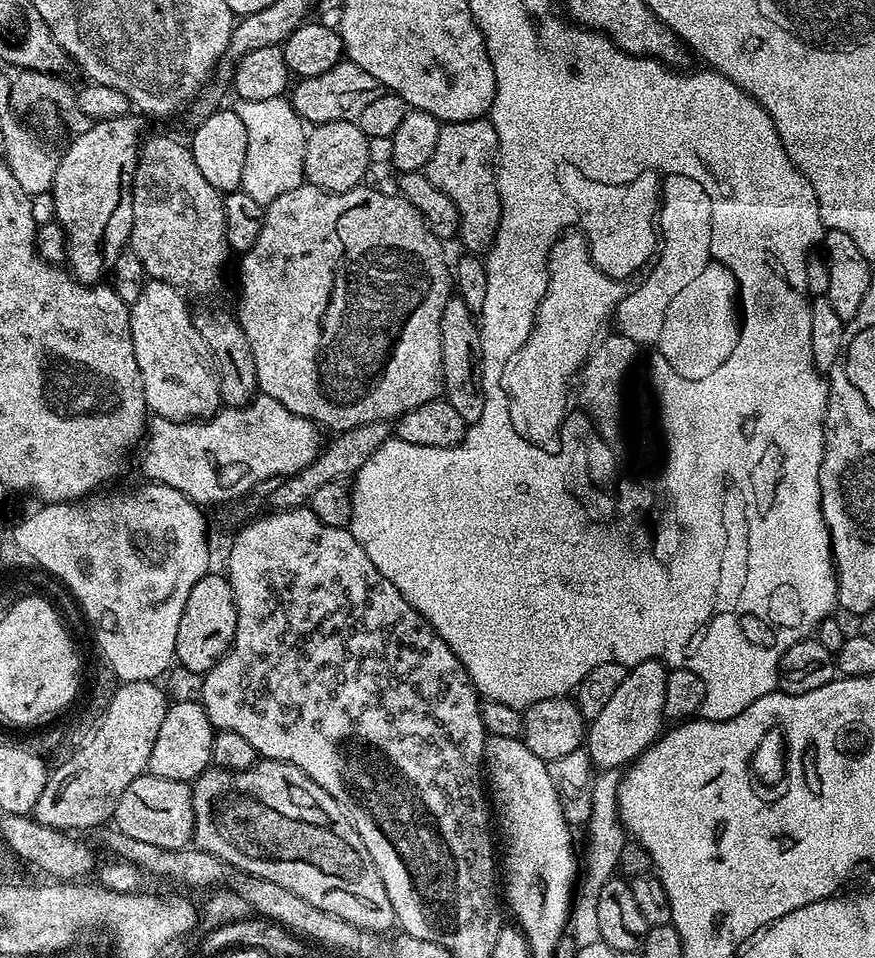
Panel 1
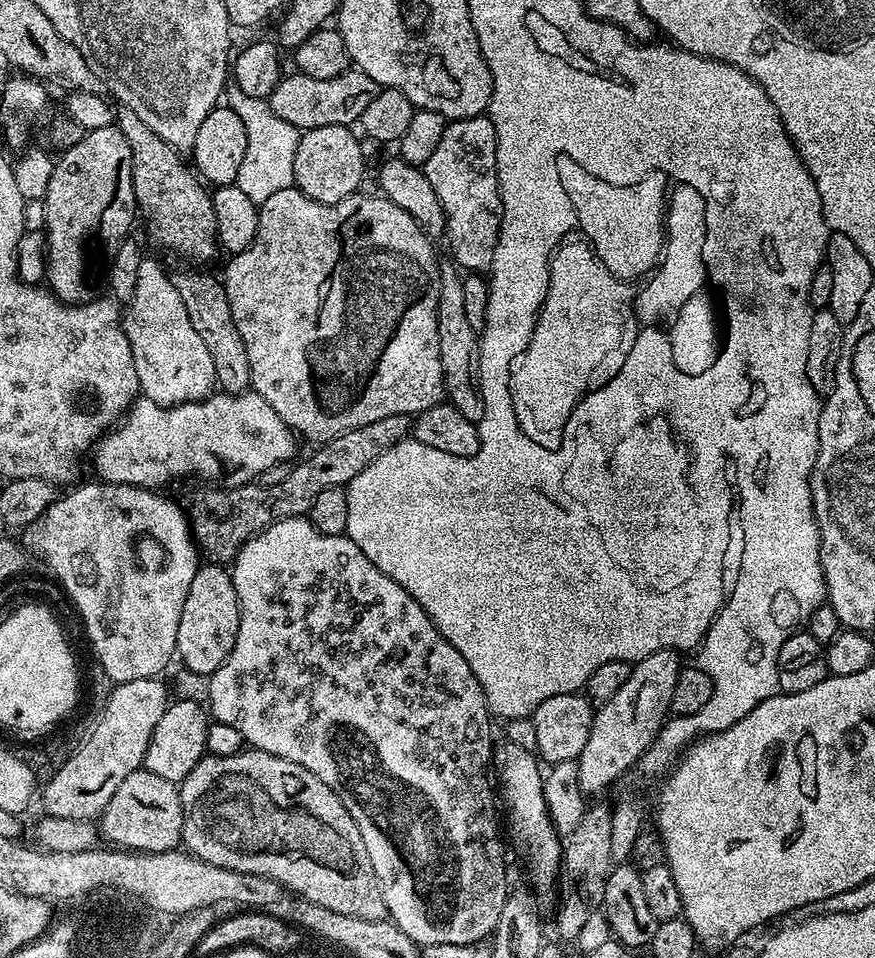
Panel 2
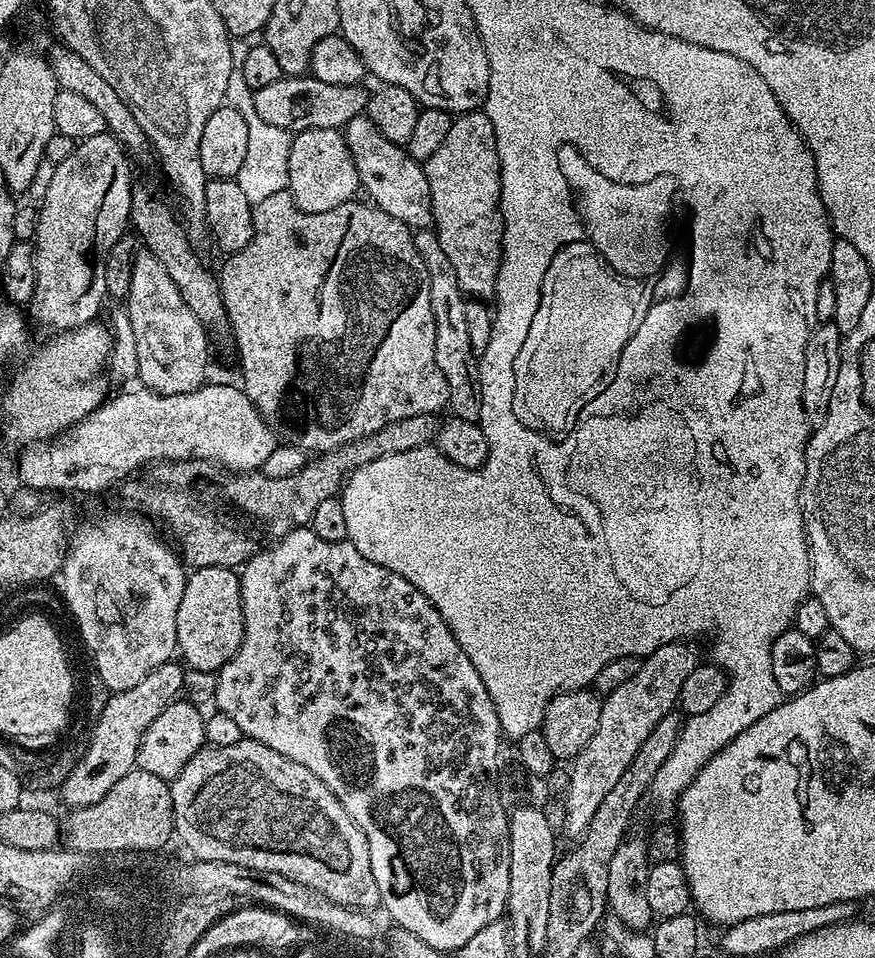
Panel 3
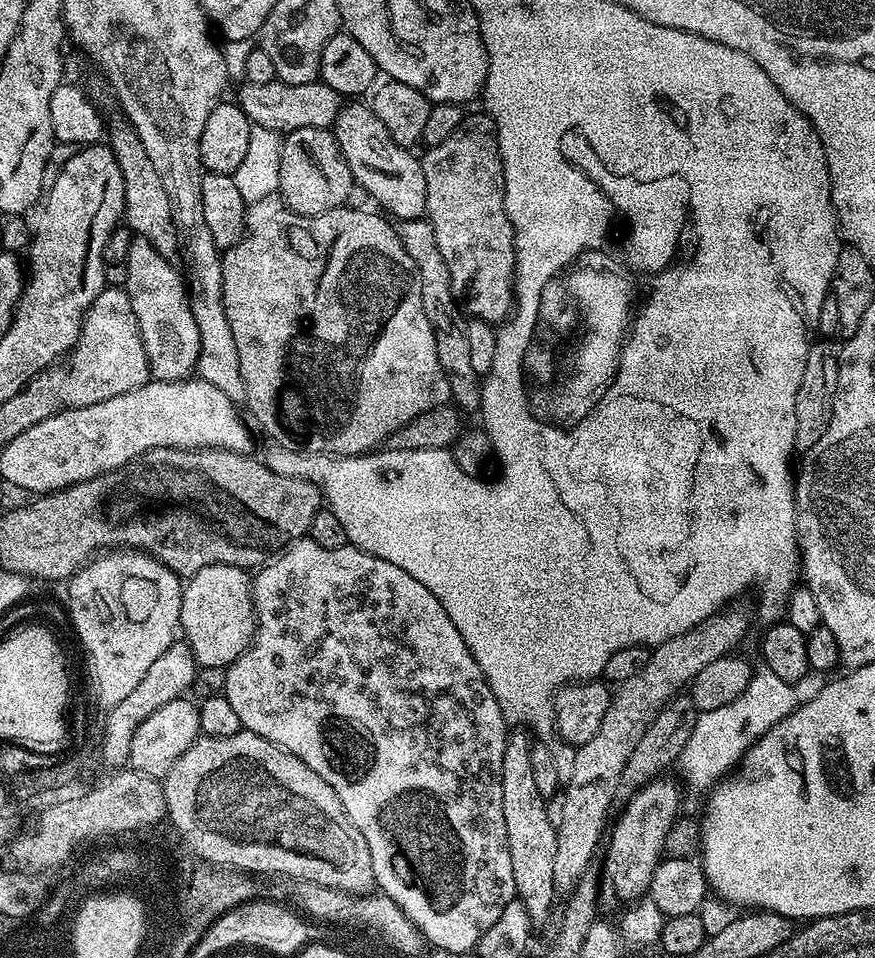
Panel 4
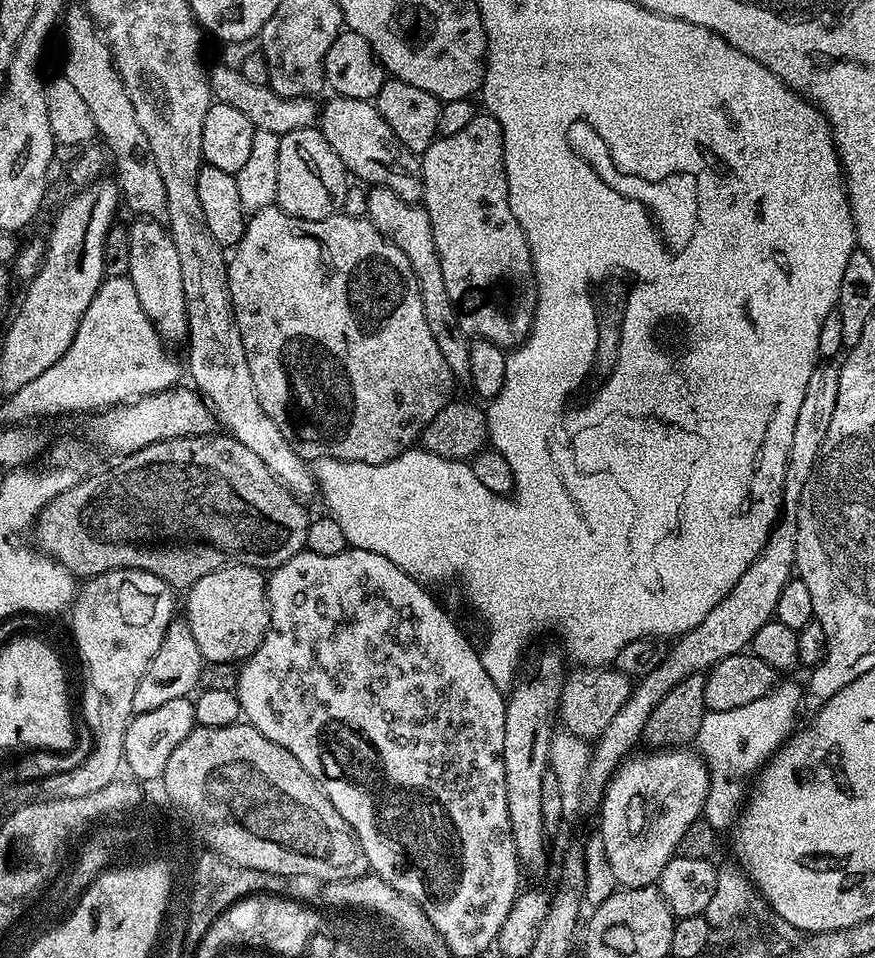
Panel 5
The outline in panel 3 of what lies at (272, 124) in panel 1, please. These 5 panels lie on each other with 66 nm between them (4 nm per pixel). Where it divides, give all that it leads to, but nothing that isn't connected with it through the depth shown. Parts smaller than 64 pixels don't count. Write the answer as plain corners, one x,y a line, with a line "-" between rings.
231,39
230,77
229,81
226,82
224,101
227,107
238,110
247,124
249,145
246,148
246,159
242,162
242,167
234,178
245,193
245,197
254,206
258,202
262,202
263,199
270,198
271,195
287,189
289,152
293,135
282,130
281,127
273,126
270,122
263,121
254,107
254,90
248,87
246,78
243,77
243,61
249,54
250,48
251,43
247,39

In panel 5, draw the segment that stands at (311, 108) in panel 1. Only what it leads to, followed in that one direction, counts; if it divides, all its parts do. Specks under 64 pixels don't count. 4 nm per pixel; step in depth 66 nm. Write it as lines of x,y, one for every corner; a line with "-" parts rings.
217,62
211,65
208,72
208,85
212,87
215,103
234,106
241,114
246,114
250,122
257,129
272,131
278,137
285,136
290,130
299,128
311,128
318,120
318,104
311,96
302,98
282,98
267,86
254,86
246,82
246,78
240,76
240,69
232,68
226,63

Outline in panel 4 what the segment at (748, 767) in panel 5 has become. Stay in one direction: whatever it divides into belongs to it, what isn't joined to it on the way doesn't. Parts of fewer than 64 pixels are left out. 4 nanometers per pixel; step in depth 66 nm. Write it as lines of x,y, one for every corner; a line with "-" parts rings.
760,666
753,671
750,686
746,686
746,690
742,690
734,702
718,706
718,710
713,712
699,713
694,722
694,731
686,741
686,746
682,746
678,761
678,769
684,775
683,783
703,790
715,788
719,781
739,765
752,743
760,740
762,734
769,732
798,707
796,691
793,685
782,682
774,670

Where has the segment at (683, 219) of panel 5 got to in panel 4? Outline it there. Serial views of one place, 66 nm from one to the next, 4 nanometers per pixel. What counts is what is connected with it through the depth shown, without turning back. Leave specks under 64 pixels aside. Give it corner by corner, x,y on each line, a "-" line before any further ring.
587,139
569,140
563,153
572,165
580,167
596,185
600,186
600,189
612,199
614,208
622,206
632,218
634,224
634,232
630,238
632,262
640,268
658,268
664,264
671,256
680,220
684,214
684,202
689,199
689,186
686,180
680,176
671,176
642,182
632,178
615,177
598,162
598,154

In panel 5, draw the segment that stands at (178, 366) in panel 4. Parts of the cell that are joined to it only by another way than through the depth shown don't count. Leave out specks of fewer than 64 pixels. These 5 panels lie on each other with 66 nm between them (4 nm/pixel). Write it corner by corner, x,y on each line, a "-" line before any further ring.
147,218
133,219
128,228
130,238
130,266
128,281
134,286
134,294
138,294
138,302
142,302
142,310
156,325
156,330
166,342
183,341
188,335
188,315
186,314
186,298
182,290
182,265
178,263
178,250
174,250
172,233
167,231
163,223

